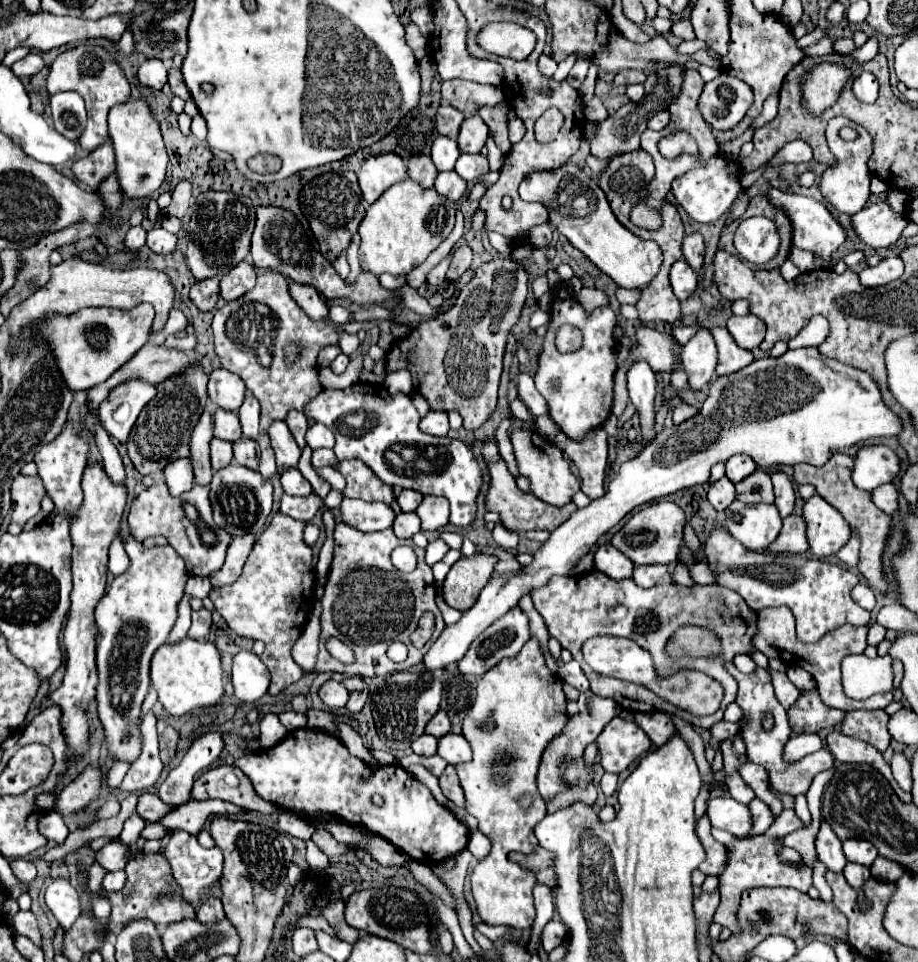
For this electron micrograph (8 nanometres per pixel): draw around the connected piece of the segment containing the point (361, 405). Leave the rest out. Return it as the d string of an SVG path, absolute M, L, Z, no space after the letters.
M355 383L343 391L331 391L325 389L309 405L303 409L307 419L313 419L317 423L327 425L337 443L333 447L335 455L339 461L343 459L361 459L365 461L373 473L381 481L393 487L401 489L413 489L423 495L443 495L451 503L451 523L457 527L467 527L475 519L475 497L479 493L481 485L481 471L479 463L473 457L471 449L459 441L459 439L449 439L449 437L433 437L423 431L419 431L419 413L413 407L411 399L407 395L397 395L391 397L383 385L373 385L373 383Z

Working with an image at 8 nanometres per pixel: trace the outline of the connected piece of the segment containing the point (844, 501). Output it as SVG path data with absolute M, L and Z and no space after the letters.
M835 453L825 465L821 465L821 469L813 467L813 465L797 465L793 479L797 483L809 483L817 489L817 493L829 503L833 505L849 525L853 525L859 535L861 535L861 549L859 549L859 573L871 583L875 585L881 593L887 591L885 581L883 581L883 569L881 569L881 553L885 547L885 539L889 533L889 523L891 517L881 511L879 507L873 505L871 501L871 493L869 491L861 491L859 487L855 487L855 483L851 481L851 469L853 469L853 457L845 455L845 453Z

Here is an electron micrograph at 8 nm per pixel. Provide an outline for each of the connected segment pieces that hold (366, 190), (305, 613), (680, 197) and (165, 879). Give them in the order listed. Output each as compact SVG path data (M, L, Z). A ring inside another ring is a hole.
M373 153L363 161L357 177L363 199L371 205L385 189L407 177L407 165L397 153Z
M275 513L271 519L271 525L265 529L265 533L255 541L251 555L245 561L243 575L225 587L215 587L209 595L215 609L221 613L221 617L227 621L227 625L241 637L247 639L259 639L265 643L265 651L261 655L261 661L271 673L271 685L269 695L281 693L287 685L299 681L303 677L301 667L291 659L291 649L299 635L303 633L309 617L309 609L313 603L313 587L315 587L315 573L313 573L311 548L303 540L303 521L293 521L291 517L285 517L283 513Z
M717 155L713 159L707 161L707 165L703 167L697 167L693 171L687 173L687 177L679 177L673 181L673 197L677 199L677 203L689 213L689 217L697 223L709 223L709 219L719 219L727 209L729 205L737 199L737 193L739 193L739 179L733 179L729 177L727 169L725 169L727 161ZM707 177L707 183L703 183L703 179ZM729 183L729 185L727 185Z
M141 853L137 857L131 857L129 865L125 867L125 873L127 873L125 887L117 893L107 893L109 895L107 899L111 903L111 917L109 917L111 929L117 929L133 919L149 919L155 925L169 925L183 919L195 919L195 907L181 899L169 863L161 853L155 855Z

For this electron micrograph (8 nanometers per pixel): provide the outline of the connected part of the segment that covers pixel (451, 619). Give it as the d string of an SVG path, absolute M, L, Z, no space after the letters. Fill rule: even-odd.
M439 589L439 593L437 593L437 607L441 609L441 613L443 613L443 619L445 619L446 625L451 625L461 617L461 611L451 609L449 605L445 605L445 601L441 599L441 589Z

